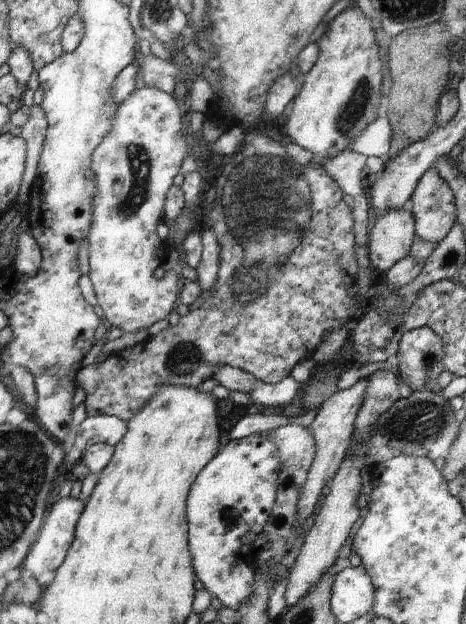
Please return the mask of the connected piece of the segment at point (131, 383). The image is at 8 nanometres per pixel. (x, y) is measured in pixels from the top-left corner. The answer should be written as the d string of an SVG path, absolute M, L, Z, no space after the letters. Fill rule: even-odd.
M258 128L245 131L246 138L243 146L237 154L226 156L224 162L221 161L221 176L217 178L217 186L219 197L211 204L209 213L212 219L212 229L217 238L222 241L222 249L220 254L221 268L219 278L215 284L213 292L202 292L199 300L195 304L188 306L189 312L180 317L178 324L168 325L167 328L160 331L155 336L150 336L144 341L139 342L131 347L117 350L110 354L105 362L93 363L79 371L78 388L84 389L86 399L87 416L94 417L104 414L107 416L118 416L125 422L128 422L137 416L147 402L159 394L159 388L163 386L187 386L191 388L199 388L199 384L203 384L208 377L212 376L213 366L237 367L241 370L253 374L257 381L263 381L269 384L279 382L290 376L295 364L302 360L312 358L313 350L317 348L317 344L321 342L321 336L333 328L341 328L347 321L355 318L358 314L357 302L354 297L347 296L347 290L353 286L356 281L358 266L356 265L353 220L350 215L350 207L343 203L341 199L342 192L337 183L325 173L322 165L315 162L300 165L289 158L284 145L284 141L273 141L269 136L263 135Z

